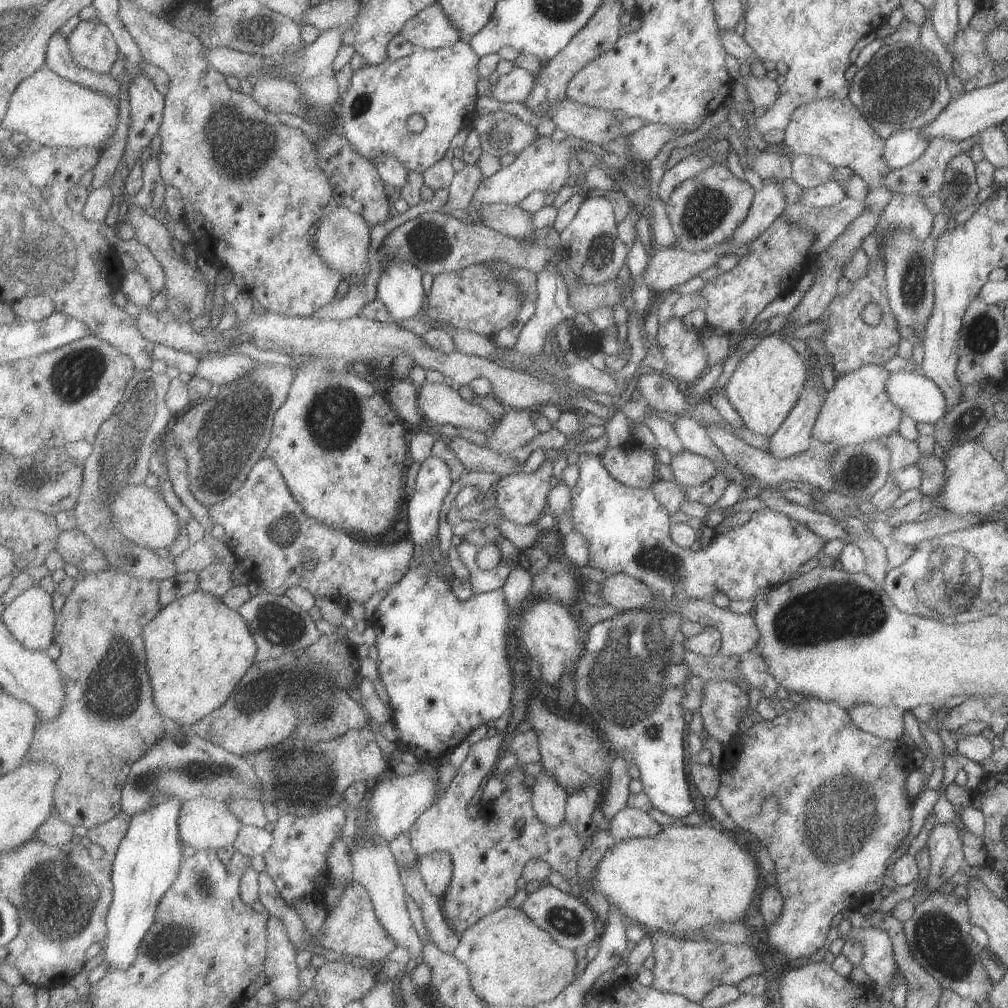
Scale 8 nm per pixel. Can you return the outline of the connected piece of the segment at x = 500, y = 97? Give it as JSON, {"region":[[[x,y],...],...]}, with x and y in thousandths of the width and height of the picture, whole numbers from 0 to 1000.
{"region":[[[511,67],[488,84],[488,96],[498,102],[524,102],[533,87],[533,76],[522,67]]]}

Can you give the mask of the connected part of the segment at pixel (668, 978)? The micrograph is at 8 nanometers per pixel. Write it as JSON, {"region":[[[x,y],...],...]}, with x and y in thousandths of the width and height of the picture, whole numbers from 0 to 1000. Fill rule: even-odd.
{"region":[[[652,923],[646,924],[644,929],[651,951],[646,979],[654,984],[679,988],[688,995],[696,995],[696,992],[713,977],[731,978],[745,967],[755,967],[760,963],[758,952],[754,950],[752,942],[742,936],[724,938],[709,935],[706,931],[690,935],[682,933],[681,929],[676,931],[672,927],[665,928]]]}

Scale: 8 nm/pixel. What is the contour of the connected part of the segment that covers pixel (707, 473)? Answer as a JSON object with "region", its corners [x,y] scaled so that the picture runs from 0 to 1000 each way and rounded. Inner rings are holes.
{"region":[[[681,447],[667,453],[666,465],[671,476],[680,483],[692,483],[699,480],[714,466],[698,452]]]}

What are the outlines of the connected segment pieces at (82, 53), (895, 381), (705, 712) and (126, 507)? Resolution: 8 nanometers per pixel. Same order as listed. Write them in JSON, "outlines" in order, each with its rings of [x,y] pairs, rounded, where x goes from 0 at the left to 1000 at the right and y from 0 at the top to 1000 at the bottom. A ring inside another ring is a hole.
{"outlines":[[[[82,20],[68,41],[75,62],[99,73],[107,73],[119,58],[117,40],[101,20]]],[[[892,368],[880,378],[883,397],[908,420],[930,421],[939,411],[939,398],[933,385],[913,370]]],[[[703,674],[697,679],[694,708],[702,729],[720,740],[728,735],[734,726],[733,715],[740,709],[743,689],[730,678],[721,674]]],[[[145,480],[127,482],[121,489],[110,492],[109,500],[112,504],[109,509],[122,530],[141,543],[165,549],[181,530],[180,514],[173,508],[173,504],[169,504],[158,484],[149,484]]]]}

